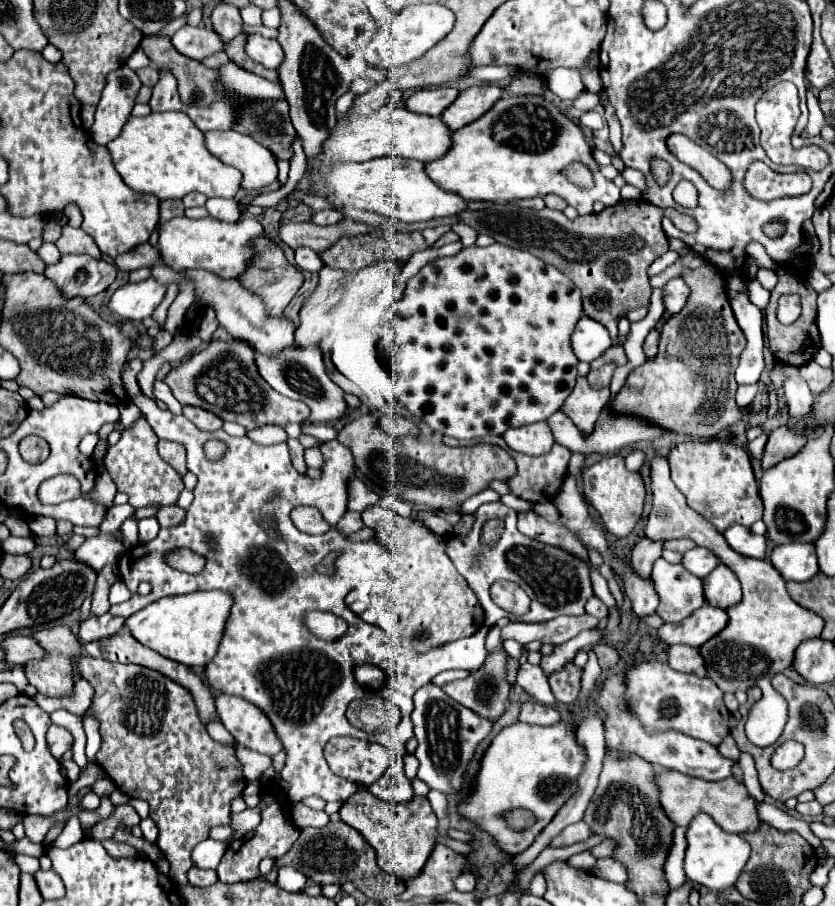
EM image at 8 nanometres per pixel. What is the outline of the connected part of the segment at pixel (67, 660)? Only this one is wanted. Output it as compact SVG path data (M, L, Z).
M65 625L59 627L51 627L51 629L43 629L39 633L33 635L47 651L45 659L41 659L39 663L29 663L25 667L29 683L33 687L37 687L39 693L49 695L49 697L69 697L73 693L73 677L75 677L75 659L81 655L83 645L79 641L79 637Z

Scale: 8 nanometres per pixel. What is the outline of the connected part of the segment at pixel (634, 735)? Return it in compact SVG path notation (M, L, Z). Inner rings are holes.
M627 669L621 673L613 673L611 677L607 677L601 683L601 689L595 697L595 707L599 709L599 713L603 715L603 731L605 731L605 749L611 751L621 751L627 755L637 755L649 763L661 765L665 769L671 771L679 771L691 777L701 777L707 781L721 781L725 777L733 775L733 759L727 759L719 753L717 745L701 741L701 739L693 739L689 735L683 735L679 731L657 731L657 733L647 733L645 727L641 725L639 717L629 711L627 707L627 699L625 699L625 691L627 691Z

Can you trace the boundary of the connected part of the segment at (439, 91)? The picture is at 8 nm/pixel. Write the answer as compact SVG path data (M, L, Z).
M437 87L437 89L421 89L413 93L407 101L405 107L415 113L425 113L425 115L441 115L459 95L459 89L453 87Z

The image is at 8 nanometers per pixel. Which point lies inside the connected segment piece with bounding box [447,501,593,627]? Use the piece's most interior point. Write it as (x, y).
(558, 583)

